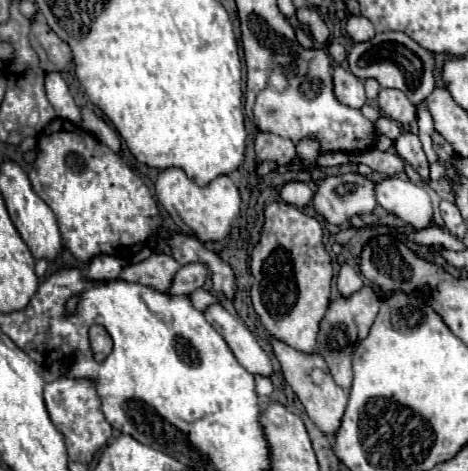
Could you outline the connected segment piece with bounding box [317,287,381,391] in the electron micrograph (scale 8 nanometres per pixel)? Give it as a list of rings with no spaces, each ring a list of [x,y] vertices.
[[[363,287],[361,291],[353,293],[351,297],[337,297],[337,301],[329,305],[329,309],[321,321],[321,329],[317,335],[317,353],[329,365],[335,383],[339,387],[343,387],[345,391],[351,389],[351,381],[353,381],[353,371],[351,371],[353,351],[359,345],[359,341],[367,337],[367,333],[375,321],[375,315],[379,311],[379,303],[381,303],[379,295],[371,287]]]

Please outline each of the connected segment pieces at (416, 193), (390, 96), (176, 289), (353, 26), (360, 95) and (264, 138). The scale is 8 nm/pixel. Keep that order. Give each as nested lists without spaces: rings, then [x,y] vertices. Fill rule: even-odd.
[[[385,177],[375,183],[377,203],[395,213],[415,229],[429,227],[433,219],[433,207],[429,195],[415,183],[401,177]]]
[[[381,89],[377,97],[379,109],[385,113],[385,117],[407,125],[417,119],[417,109],[415,105],[397,89]]]
[[[191,263],[191,265],[185,265],[181,267],[173,281],[171,281],[171,287],[167,289],[171,295],[189,295],[193,293],[195,289],[203,287],[205,283],[205,277],[207,277],[207,267],[201,265],[201,263]]]
[[[351,15],[349,21],[347,21],[347,33],[349,37],[355,41],[355,43],[363,43],[363,41],[369,41],[375,31],[373,31],[373,25],[369,19],[361,17],[361,15]]]
[[[337,65],[333,71],[333,93],[339,103],[353,107],[353,109],[359,109],[361,105],[367,103],[363,83],[357,77],[353,77],[353,73],[349,73],[349,69],[345,69],[341,65]]]
[[[259,133],[255,139],[255,151],[259,161],[277,161],[277,163],[289,163],[295,155],[295,143],[291,139],[283,139],[273,133]]]

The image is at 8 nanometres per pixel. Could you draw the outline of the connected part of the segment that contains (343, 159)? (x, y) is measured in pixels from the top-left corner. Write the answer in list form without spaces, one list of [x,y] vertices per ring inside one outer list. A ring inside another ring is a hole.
[[[327,151],[315,159],[317,167],[335,167],[335,165],[343,165],[343,163],[349,163],[349,159],[341,151]]]

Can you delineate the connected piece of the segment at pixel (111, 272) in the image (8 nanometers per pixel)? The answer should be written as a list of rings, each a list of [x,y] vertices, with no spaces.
[[[97,255],[97,257],[91,261],[85,279],[89,279],[89,281],[113,281],[113,279],[119,277],[123,265],[125,265],[125,263],[123,263],[121,259],[117,259],[117,257]]]

